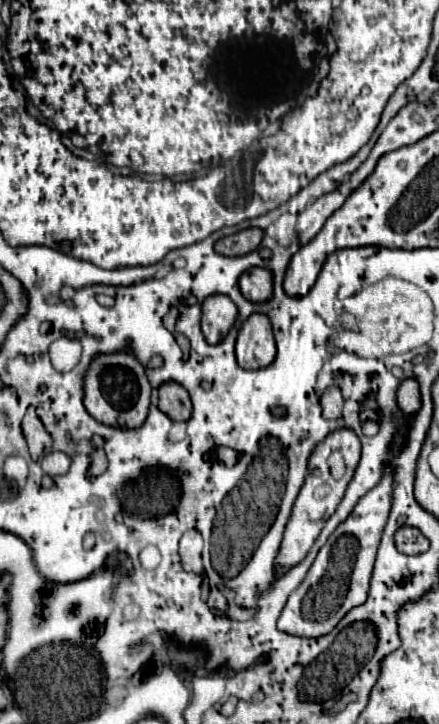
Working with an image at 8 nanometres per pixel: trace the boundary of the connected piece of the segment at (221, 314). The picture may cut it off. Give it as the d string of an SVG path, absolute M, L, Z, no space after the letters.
M213 294L205 298L203 302L203 318L201 318L201 330L209 344L217 344L229 328L233 326L237 318L237 306L231 302L229 296Z

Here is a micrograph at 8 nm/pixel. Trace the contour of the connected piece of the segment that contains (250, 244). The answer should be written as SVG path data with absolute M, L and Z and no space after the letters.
M247 228L247 230L241 230L237 234L217 240L215 252L223 254L223 256L243 256L247 252L253 252L259 246L261 238L263 238L261 228Z

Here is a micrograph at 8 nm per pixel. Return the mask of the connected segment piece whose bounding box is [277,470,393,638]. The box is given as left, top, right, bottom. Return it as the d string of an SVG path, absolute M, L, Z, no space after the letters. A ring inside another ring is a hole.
M387 470L383 480L371 488L351 510L351 514L347 516L345 522L341 522L335 532L329 536L329 540L325 544L347 544L347 546L323 546L321 548L311 566L305 580L299 584L299 588L295 592L291 592L285 608L281 614L285 614L285 622L277 622L277 628L293 634L293 636L305 636L305 638L317 638L327 634L329 630L333 630L333 626L337 626L337 622L355 606L363 604L367 600L369 594L369 580L371 580L371 572L373 572L374 562L376 559L377 549L383 534L383 526L387 524L387 516L389 516L389 508L391 508L391 486L393 486L393 478L391 472ZM309 576L315 578L315 584L309 588Z

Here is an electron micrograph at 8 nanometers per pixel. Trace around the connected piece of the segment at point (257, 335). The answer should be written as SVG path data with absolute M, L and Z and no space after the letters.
M251 314L237 336L237 362L245 370L269 366L275 358L275 338L271 320L265 314Z

